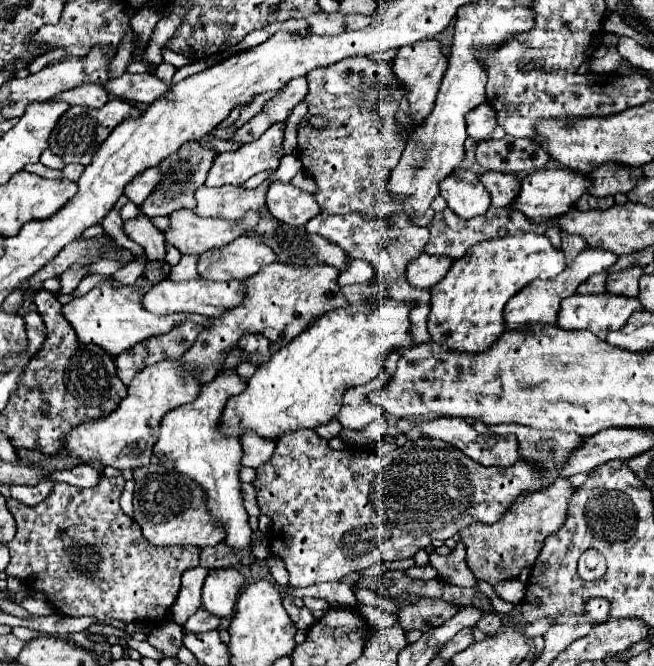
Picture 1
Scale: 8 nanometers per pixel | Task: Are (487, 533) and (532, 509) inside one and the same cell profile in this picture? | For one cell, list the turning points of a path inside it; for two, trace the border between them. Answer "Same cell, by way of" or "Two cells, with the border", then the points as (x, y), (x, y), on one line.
Same cell, by way of (508, 539), (527, 509)

